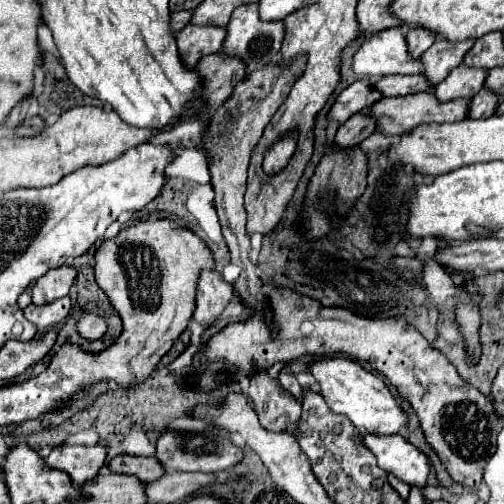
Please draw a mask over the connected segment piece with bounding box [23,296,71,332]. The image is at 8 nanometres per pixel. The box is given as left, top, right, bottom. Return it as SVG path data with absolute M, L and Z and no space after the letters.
M65 296L51 304L45 304L45 306L27 306L23 312L25 312L27 320L37 326L37 332L45 332L49 328L59 328L71 312L71 298Z

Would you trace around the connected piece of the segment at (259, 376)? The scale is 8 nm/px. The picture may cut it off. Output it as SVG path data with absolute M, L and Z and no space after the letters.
M265 370L253 372L249 398L255 404L255 410L263 428L273 432L287 430L293 436L297 436L295 422L299 420L301 404L277 380L269 378Z

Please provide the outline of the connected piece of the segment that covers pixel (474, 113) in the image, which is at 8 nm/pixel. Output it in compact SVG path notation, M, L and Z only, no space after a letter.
M483 88L477 96L473 96L471 98L471 102L469 102L469 112L467 112L467 116L469 118L489 118L493 112L495 112L495 108L497 108L497 102L499 102L499 98L493 94L493 92L489 92L487 88Z

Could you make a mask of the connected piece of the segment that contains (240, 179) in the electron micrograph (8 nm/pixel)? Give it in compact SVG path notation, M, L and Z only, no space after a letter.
M297 58L295 64L287 70L279 66L263 66L261 70L255 70L247 74L245 80L241 80L235 86L235 92L219 106L219 110L209 118L209 126L203 134L203 144L209 152L209 172L211 172L211 184L215 190L215 210L219 214L219 222L223 228L225 242L231 252L231 264L237 264L241 268L239 278L235 280L235 290L241 298L241 302L251 308L255 314L261 314L265 324L271 328L271 336L277 336L279 330L273 322L273 310L269 304L267 294L263 292L263 282L257 274L257 266L251 262L251 242L247 236L247 216L243 208L243 196L245 196L245 180L247 180L247 168L251 160L251 152L257 146L265 126L271 122L283 100L287 98L291 84L295 76L303 68L303 58Z

